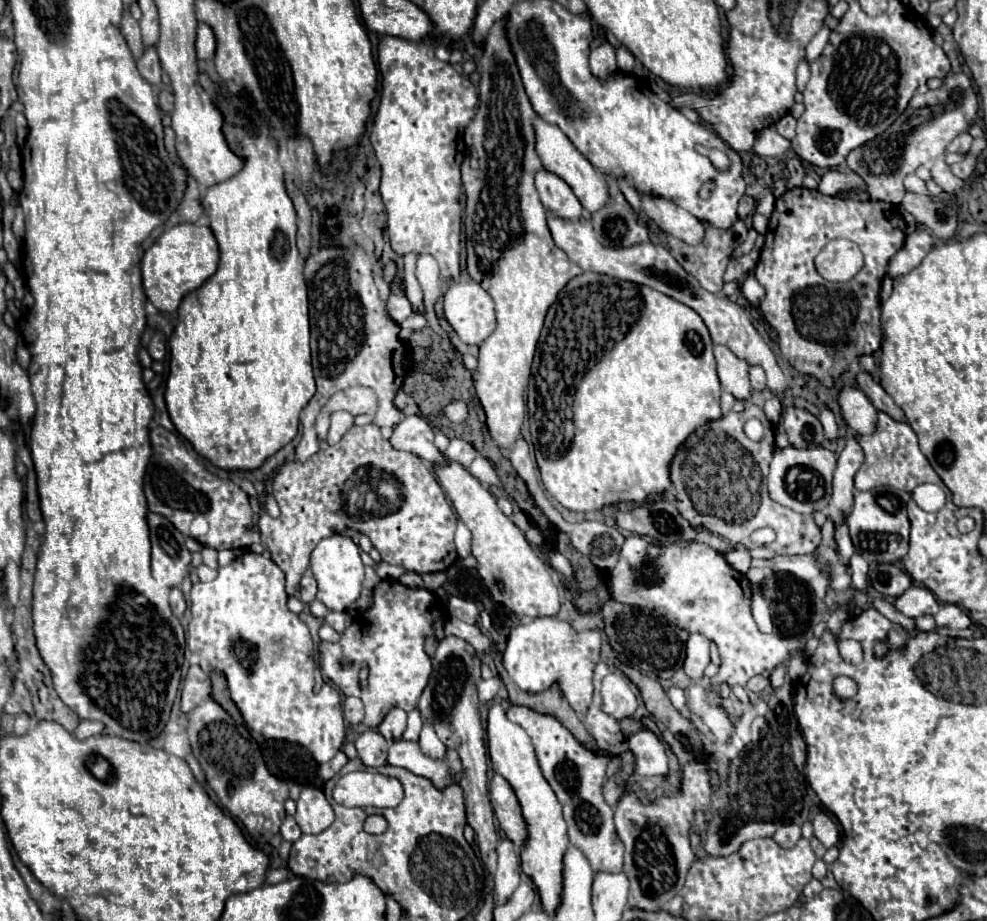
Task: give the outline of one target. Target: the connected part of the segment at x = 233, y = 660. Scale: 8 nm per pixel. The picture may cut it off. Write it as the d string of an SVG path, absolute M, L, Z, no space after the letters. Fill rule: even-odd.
M246 551L244 555L236 557L230 565L226 567L220 567L218 569L218 577L214 581L198 581L192 585L192 591L190 591L190 613L192 613L192 619L188 621L188 635L186 635L186 645L190 651L196 651L200 655L200 667L204 671L210 671L210 669L218 669L226 675L226 685L228 685L228 693L230 693L230 699L234 701L234 705L238 707L240 715L244 720L246 728L250 731L251 736L259 743L264 743L268 740L283 740L292 741L292 743L300 743L302 747L306 747L312 757L318 761L318 763L328 763L342 747L344 743L344 717L342 717L342 707L340 707L340 693L328 685L324 685L320 689L320 693L314 693L314 661L312 661L312 637L308 633L308 627L294 615L286 609L286 591L284 591L284 573L282 569L272 561L272 559L266 559L258 553L252 553L252 551Z

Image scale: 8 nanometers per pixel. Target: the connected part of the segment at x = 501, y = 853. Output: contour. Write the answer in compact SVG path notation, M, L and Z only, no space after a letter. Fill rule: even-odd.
M502 839L498 845L498 867L494 873L496 905L508 903L518 883L520 883L520 849L512 841Z

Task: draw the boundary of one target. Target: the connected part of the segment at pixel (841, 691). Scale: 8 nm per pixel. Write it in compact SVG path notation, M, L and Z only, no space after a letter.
M836 677L834 679L834 695L838 699L852 699L856 695L856 683L850 677Z

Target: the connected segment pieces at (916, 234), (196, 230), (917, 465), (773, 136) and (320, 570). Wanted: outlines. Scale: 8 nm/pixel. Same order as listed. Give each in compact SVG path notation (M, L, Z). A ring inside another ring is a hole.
M914 229L908 235L904 247L890 257L888 267L886 267L886 277L896 279L916 269L916 265L926 257L932 245L934 245L934 239L930 233L924 233L924 229Z
M194 223L176 225L164 231L142 259L142 285L148 301L164 313L174 313L184 295L198 289L218 267L218 243L208 227Z
M880 415L876 433L868 437L857 436L857 440L866 453L866 461L856 473L856 481L854 481L858 491L872 491L876 487L886 485L886 487L894 487L894 489L910 493L920 483L942 485L942 479L936 475L928 459L918 449L916 433L912 431L908 423L898 423L898 421L892 421L892 417L888 415Z
M766 127L754 141L754 153L760 157L782 157L790 149L790 141L784 139L776 127Z
M332 535L332 537L322 539L312 551L310 569L318 581L316 599L322 601L328 607L328 611L342 613L360 597L362 581L364 581L364 565L360 561L360 549L356 547L352 539L344 535Z

